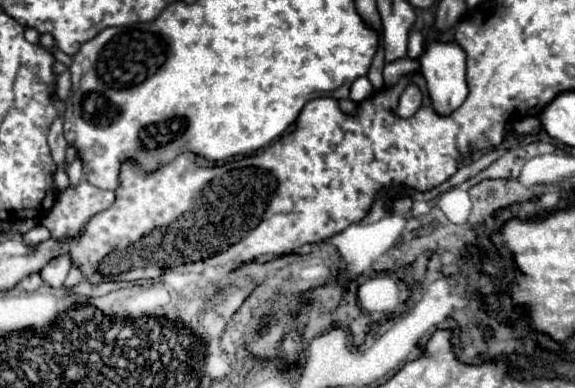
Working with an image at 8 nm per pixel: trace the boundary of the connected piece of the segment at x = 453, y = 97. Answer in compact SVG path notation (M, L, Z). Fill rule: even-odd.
M432 41L424 55L420 57L420 71L428 83L428 93L430 93L430 99L432 99L432 105L434 109L440 113L440 115L450 115L454 109L458 109L466 95L468 95L468 87L466 87L466 53L464 49L456 43L456 41L450 41L450 43L444 43L444 41Z

